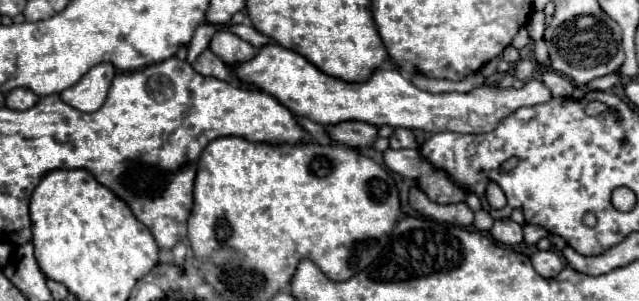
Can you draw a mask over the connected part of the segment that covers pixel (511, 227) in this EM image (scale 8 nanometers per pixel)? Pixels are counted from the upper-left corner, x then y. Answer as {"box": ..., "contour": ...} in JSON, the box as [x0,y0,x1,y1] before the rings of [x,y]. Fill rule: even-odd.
{"box":[491,219,523,245],"contour":[[[501,219],[501,221],[495,221],[491,235],[503,245],[517,245],[523,241],[523,227],[511,219]]]}

